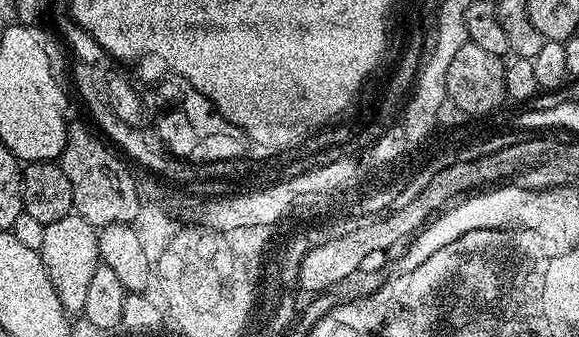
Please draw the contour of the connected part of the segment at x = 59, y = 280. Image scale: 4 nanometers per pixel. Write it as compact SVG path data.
M76 214L51 222L43 230L41 261L47 270L47 278L51 278L51 286L55 286L55 294L59 294L59 302L70 314L81 314L85 311L87 289L101 259L97 234L98 229Z

